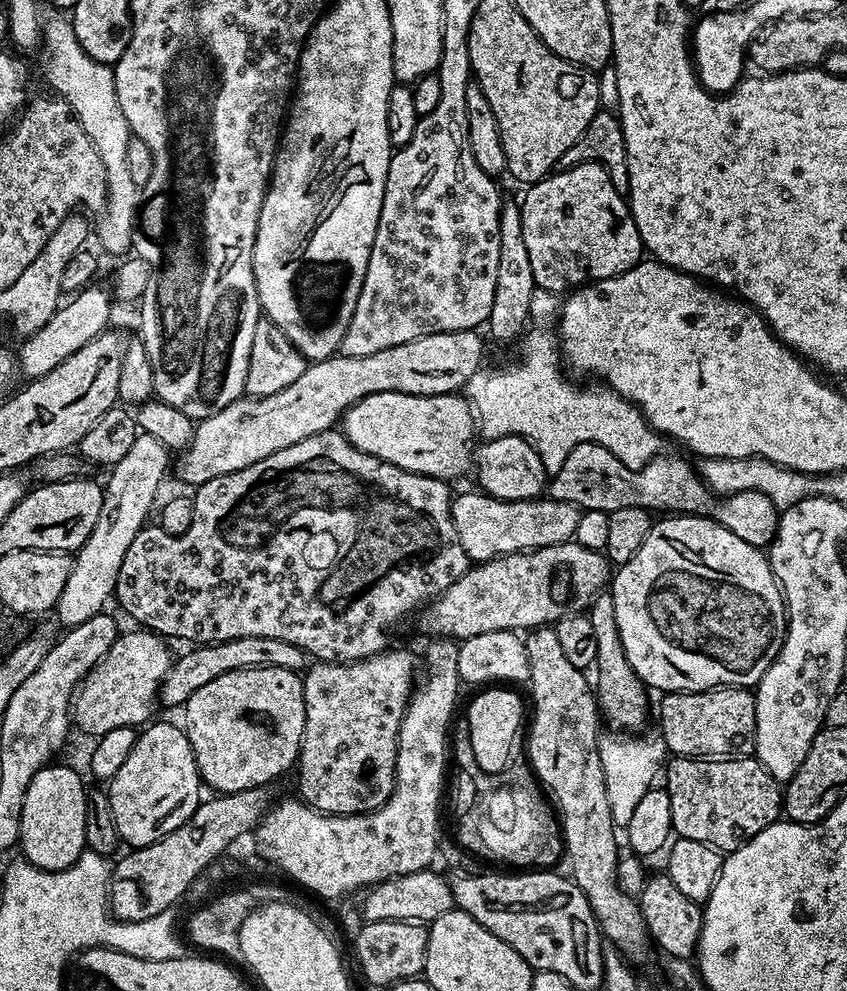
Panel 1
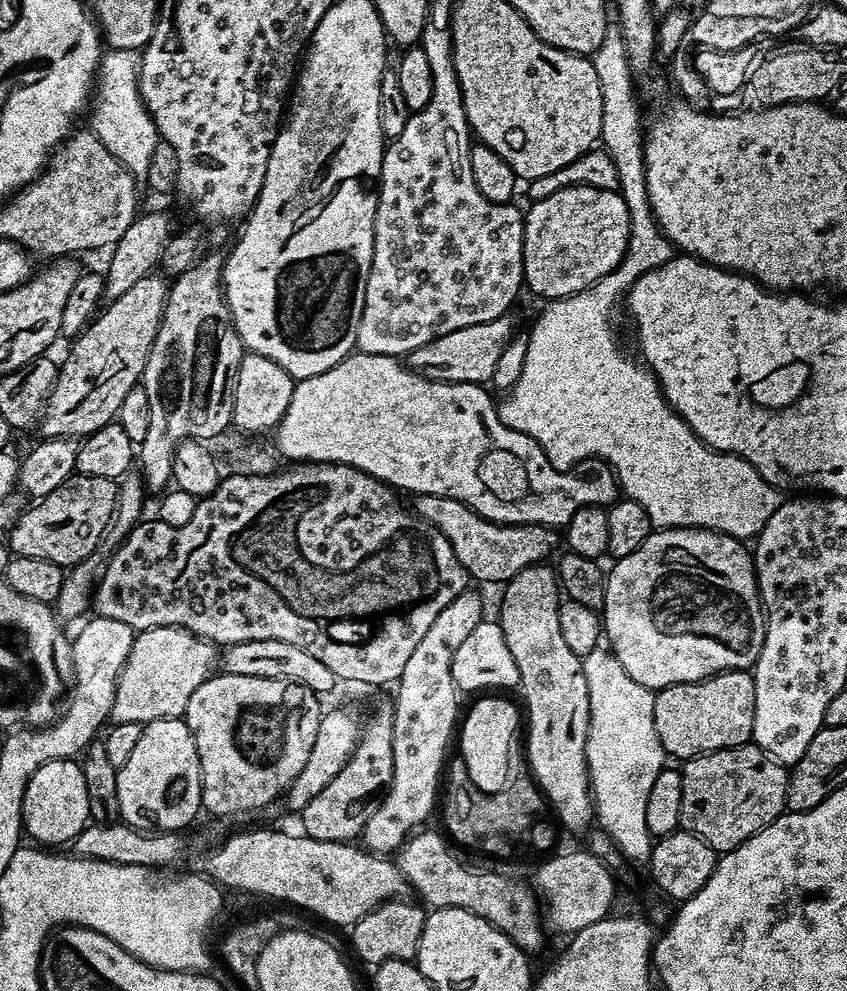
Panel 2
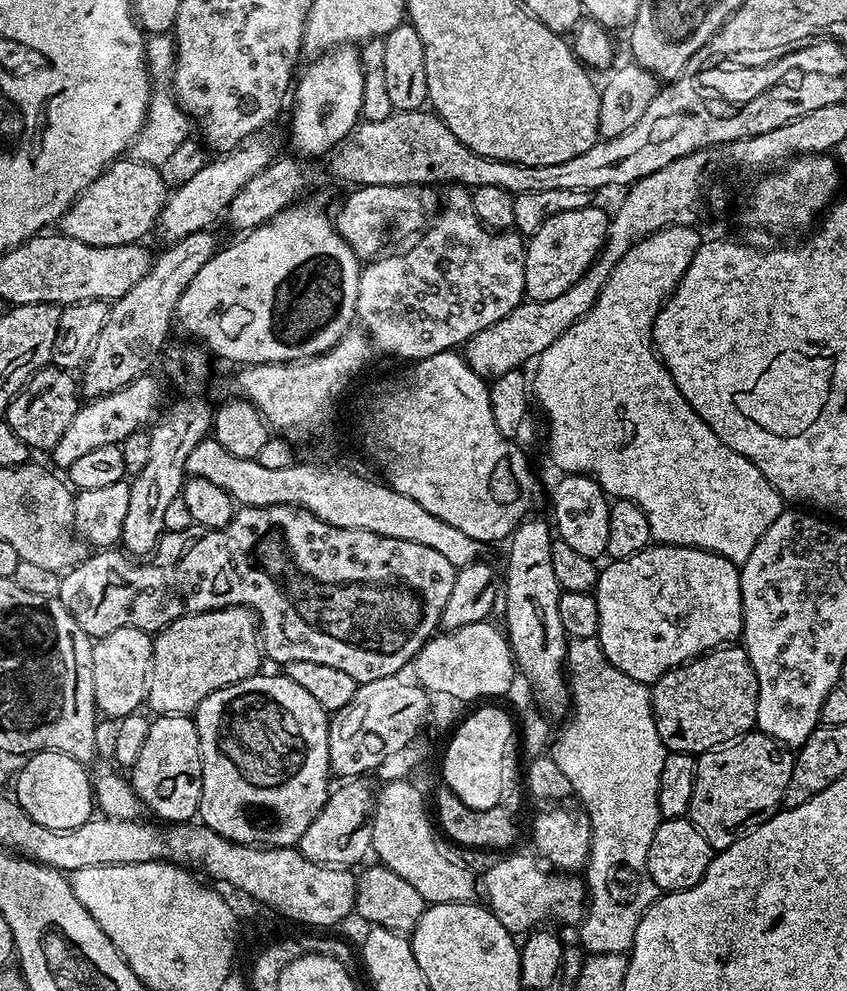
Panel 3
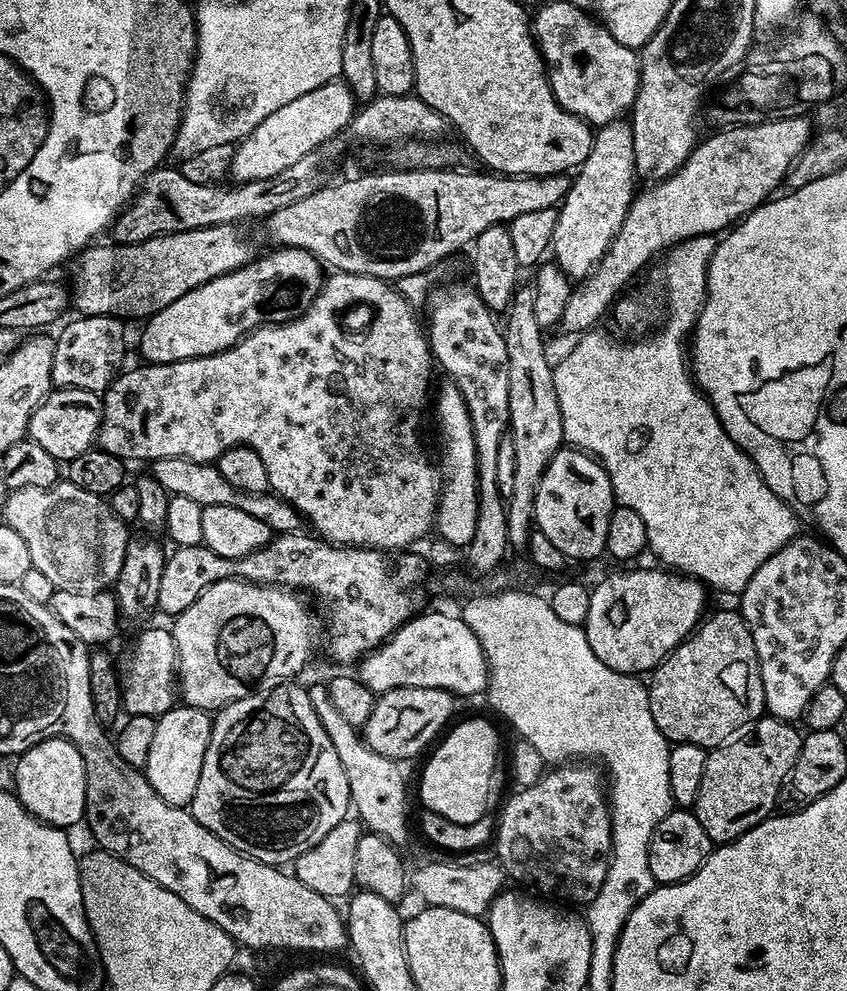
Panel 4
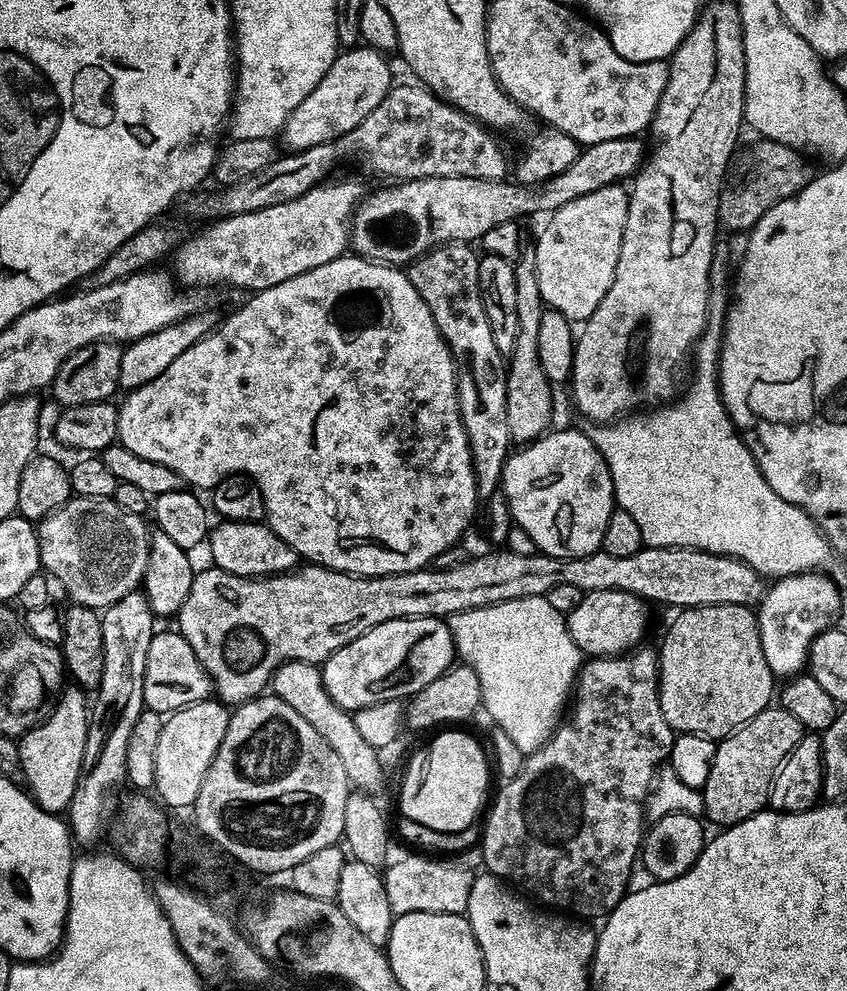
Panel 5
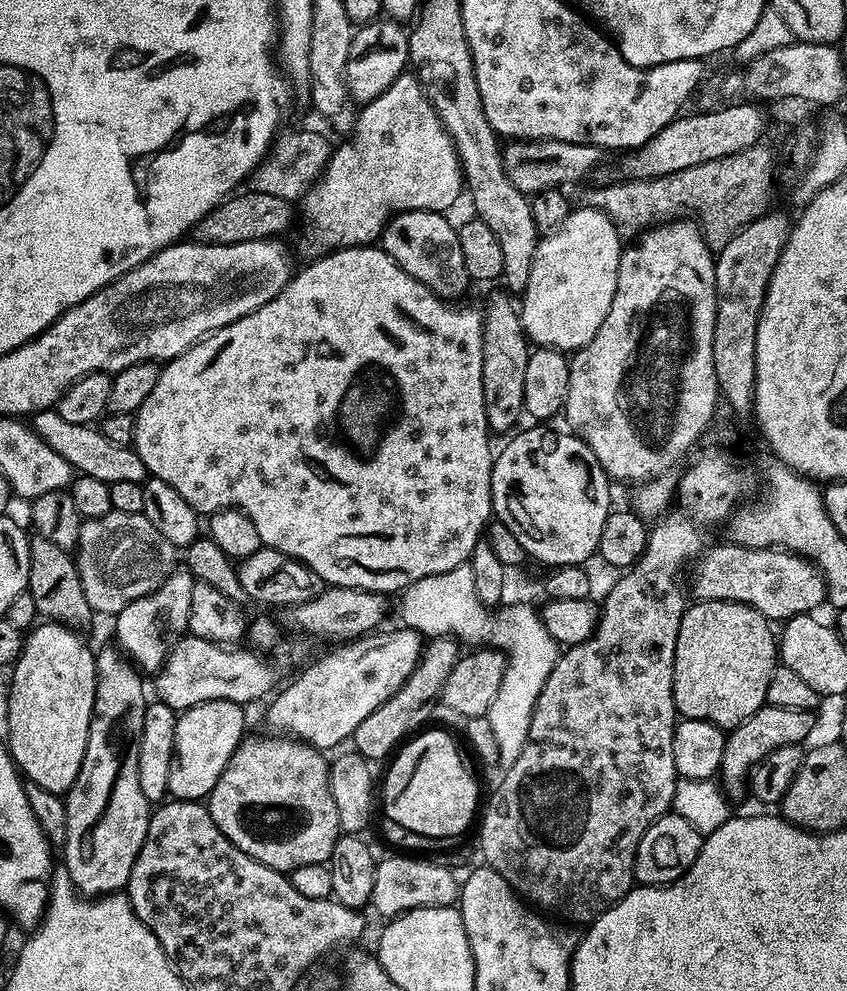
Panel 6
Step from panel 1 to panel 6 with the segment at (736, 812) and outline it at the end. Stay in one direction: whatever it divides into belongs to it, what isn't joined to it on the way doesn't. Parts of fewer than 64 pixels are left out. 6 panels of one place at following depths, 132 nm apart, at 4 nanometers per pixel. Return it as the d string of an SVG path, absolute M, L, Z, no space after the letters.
M773 704L759 708L746 722L742 722L737 728L727 733L724 741L724 753L718 773L722 781L722 787L729 797L735 798L746 792L746 785L752 775L752 769L765 760L775 750L787 744L803 745L806 734L814 725L815 715L812 712L799 712L798 710L786 710Z

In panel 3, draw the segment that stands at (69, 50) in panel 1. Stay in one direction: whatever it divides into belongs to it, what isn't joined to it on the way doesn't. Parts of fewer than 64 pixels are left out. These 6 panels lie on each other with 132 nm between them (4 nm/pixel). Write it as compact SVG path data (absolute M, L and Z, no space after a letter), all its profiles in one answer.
M152 34L144 41L144 56L150 69L152 93L148 99L148 117L144 119L142 130L130 145L131 159L143 164L160 165L182 142L189 139L190 117L180 109L176 93L172 91L170 69L176 63L176 45L168 34Z

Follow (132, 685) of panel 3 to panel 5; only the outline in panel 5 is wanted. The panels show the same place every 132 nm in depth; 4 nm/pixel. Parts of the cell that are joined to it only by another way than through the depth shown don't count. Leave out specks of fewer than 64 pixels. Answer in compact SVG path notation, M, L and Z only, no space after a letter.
M157 631L150 642L144 675L144 707L149 712L171 714L180 708L209 699L213 691L212 680L198 662L190 642L179 631Z

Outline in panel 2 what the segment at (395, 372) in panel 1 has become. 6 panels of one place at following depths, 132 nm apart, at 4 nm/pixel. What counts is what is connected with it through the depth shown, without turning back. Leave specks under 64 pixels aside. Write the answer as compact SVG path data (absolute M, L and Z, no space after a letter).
M505 314L478 326L462 326L462 330L450 330L450 334L442 334L426 342L426 346L418 346L418 350L408 353L407 367L425 376L427 380L487 385L498 366L498 357L512 341L514 329L510 317Z

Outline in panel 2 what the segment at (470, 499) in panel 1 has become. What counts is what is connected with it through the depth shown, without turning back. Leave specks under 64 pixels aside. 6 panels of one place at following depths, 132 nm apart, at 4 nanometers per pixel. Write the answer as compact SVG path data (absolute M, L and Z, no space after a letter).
M417 495L415 500L415 515L438 528L446 542L450 542L465 573L484 584L503 585L523 568L548 558L544 556L550 555L556 544L558 532L555 528L541 524L495 524L482 519L474 509L466 507L462 502L445 496Z

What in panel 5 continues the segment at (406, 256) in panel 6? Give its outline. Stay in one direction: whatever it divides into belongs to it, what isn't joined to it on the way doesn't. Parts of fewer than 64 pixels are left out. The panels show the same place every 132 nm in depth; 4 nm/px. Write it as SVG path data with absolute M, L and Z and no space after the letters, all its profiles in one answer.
M464 242L441 244L412 261L406 271L452 350L458 373L460 417L476 470L476 491L481 497L489 498L501 487L504 463L510 455L508 444L513 443L513 438L506 419L506 356L498 350L486 318L484 296L480 292L480 256L468 248L471 247Z

